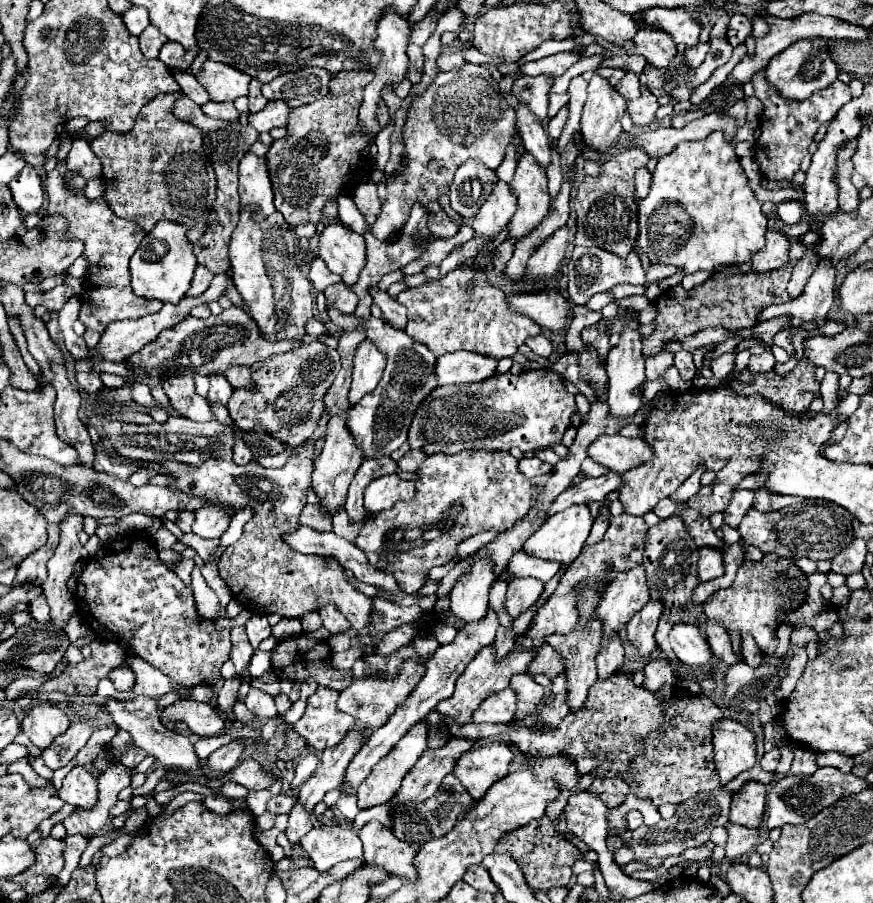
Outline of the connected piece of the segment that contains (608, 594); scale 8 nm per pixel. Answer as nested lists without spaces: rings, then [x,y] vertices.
[[[642,564],[616,574],[616,578],[608,584],[604,592],[602,602],[596,608],[596,618],[600,618],[604,624],[602,642],[608,642],[608,634],[622,630],[628,618],[640,612],[640,606],[644,606],[648,598],[650,594]]]

